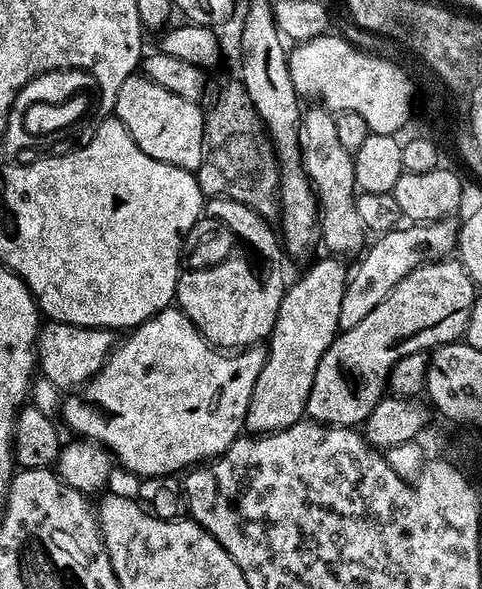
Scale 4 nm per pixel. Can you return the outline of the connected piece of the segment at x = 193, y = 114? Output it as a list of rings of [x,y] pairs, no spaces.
[[[135,72],[120,84],[112,114],[124,124],[127,135],[150,161],[191,172],[198,172],[204,166],[204,110],[199,103],[183,100],[168,92],[168,88],[160,88],[160,84],[152,84]]]

